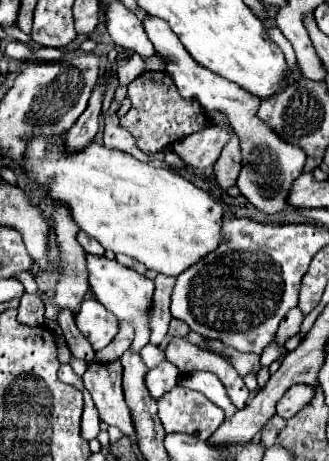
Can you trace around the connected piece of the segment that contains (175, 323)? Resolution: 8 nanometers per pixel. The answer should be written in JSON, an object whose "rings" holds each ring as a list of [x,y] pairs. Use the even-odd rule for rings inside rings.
{"rings":[[[172,320],[170,322],[170,330],[168,330],[168,336],[164,338],[164,342],[160,344],[160,350],[166,350],[166,346],[168,346],[168,342],[172,340],[172,338],[178,338],[178,336],[186,336],[190,332],[190,328],[188,328],[188,324],[186,322],[182,322],[182,320]]]}

